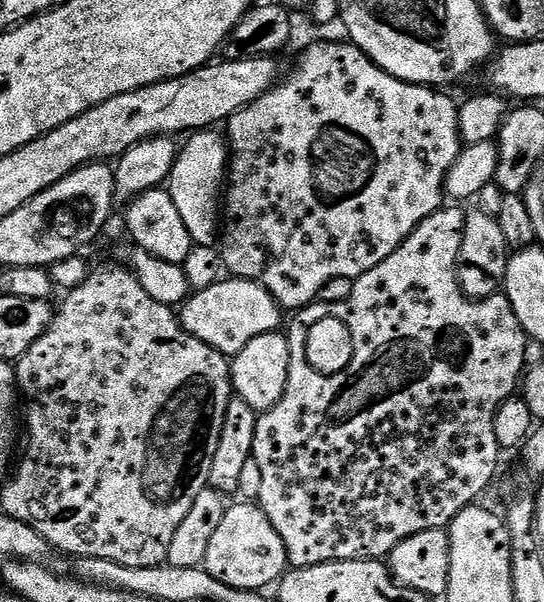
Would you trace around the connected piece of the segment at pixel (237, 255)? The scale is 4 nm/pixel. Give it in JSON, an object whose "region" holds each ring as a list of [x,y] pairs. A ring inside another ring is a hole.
{"region":[[[325,40],[322,44],[313,44],[301,57],[297,60],[297,65],[293,68],[293,73],[280,82],[274,83],[273,87],[268,88],[262,96],[255,102],[248,104],[246,108],[240,108],[234,116],[230,116],[227,121],[227,143],[229,146],[229,167],[227,169],[227,187],[223,192],[223,231],[219,236],[219,251],[221,254],[222,265],[226,269],[229,268],[234,277],[242,280],[256,280],[258,284],[264,286],[269,293],[276,298],[277,303],[281,305],[282,309],[300,310],[306,308],[308,304],[314,303],[318,299],[320,292],[335,278],[349,278],[356,280],[358,276],[367,274],[367,270],[371,270],[375,266],[379,266],[379,262],[383,262],[383,258],[387,258],[397,247],[400,246],[408,236],[411,235],[414,230],[424,222],[431,214],[435,214],[446,203],[447,197],[445,194],[445,179],[447,174],[451,170],[451,166],[455,166],[455,162],[459,158],[461,149],[463,147],[463,141],[461,139],[461,131],[459,130],[459,118],[457,113],[459,111],[458,101],[453,101],[448,96],[448,91],[438,90],[433,86],[426,86],[423,84],[409,84],[406,80],[400,80],[395,78],[391,74],[387,74],[379,65],[377,65],[362,48],[357,47],[352,42],[344,42],[340,44],[337,40]]]}

